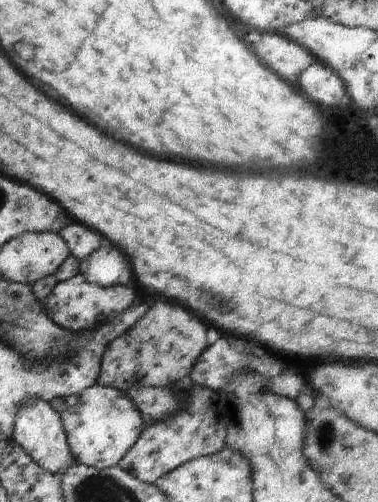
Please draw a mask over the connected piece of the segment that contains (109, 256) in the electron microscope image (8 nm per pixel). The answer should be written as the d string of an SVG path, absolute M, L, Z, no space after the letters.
M107 239L103 240L101 248L80 261L79 273L86 281L102 287L134 284L127 255Z

